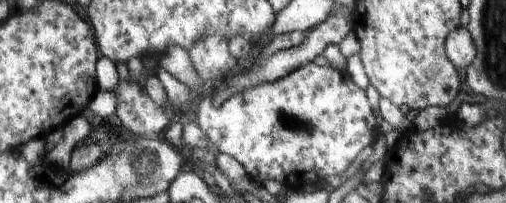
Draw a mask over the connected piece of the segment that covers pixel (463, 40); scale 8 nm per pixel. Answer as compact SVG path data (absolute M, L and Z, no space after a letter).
M458 26L447 34L445 51L456 70L467 69L472 64L472 60L476 58L476 47L466 26Z

